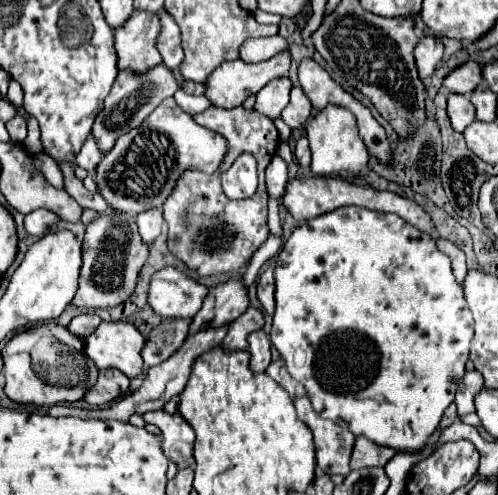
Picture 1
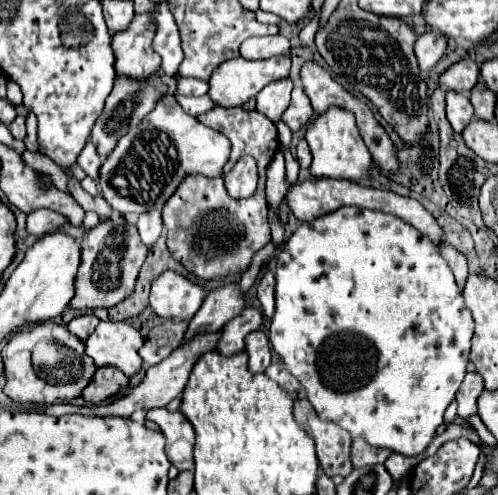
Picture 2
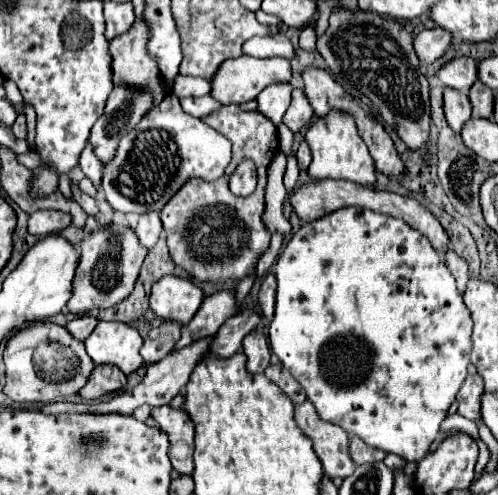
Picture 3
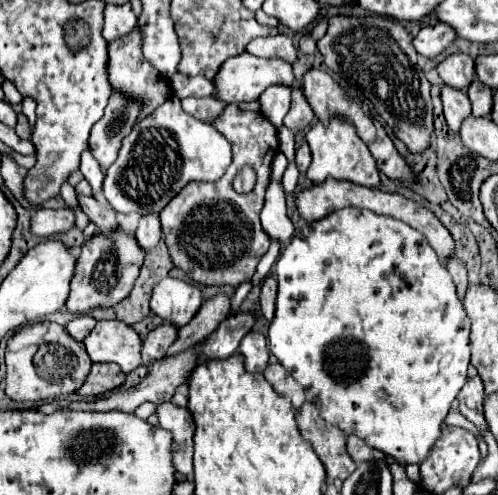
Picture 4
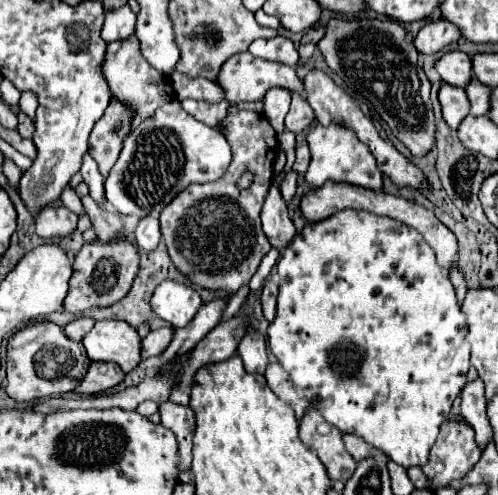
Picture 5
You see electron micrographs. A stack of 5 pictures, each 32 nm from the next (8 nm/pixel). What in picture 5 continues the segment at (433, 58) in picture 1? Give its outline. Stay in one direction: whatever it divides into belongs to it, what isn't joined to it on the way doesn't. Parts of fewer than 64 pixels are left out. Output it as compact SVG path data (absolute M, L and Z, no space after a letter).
M436 20L420 28L418 36L414 38L414 46L422 54L436 54L450 42L456 42L458 38L460 32L452 24L448 24L446 20Z

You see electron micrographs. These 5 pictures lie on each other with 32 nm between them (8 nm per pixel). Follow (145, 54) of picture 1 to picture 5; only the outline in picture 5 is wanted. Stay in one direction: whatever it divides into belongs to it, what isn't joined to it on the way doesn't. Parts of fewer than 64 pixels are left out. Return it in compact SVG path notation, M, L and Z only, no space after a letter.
M132 34L128 40L116 40L116 42L108 44L106 60L104 60L102 70L104 70L106 82L110 84L112 96L118 98L120 102L128 104L130 108L134 108L136 116L132 120L132 128L136 128L140 122L150 118L158 106L162 106L162 104L166 104L168 100L174 98L170 78L164 76L162 72L158 72L156 68L152 68L144 60L144 56L140 54L140 44L136 40L136 34Z

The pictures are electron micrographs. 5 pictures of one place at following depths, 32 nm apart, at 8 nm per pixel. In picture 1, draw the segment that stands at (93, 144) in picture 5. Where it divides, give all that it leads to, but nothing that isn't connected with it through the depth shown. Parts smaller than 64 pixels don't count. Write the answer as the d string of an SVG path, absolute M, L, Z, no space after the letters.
M158 64L152 68L152 72L144 72L144 76L136 76L136 72L118 72L110 94L104 100L102 112L96 116L94 126L92 126L92 136L96 144L100 146L100 152L108 152L118 136L124 132L136 128L144 118L166 98L170 98L178 90L178 82L174 78L174 72L168 72L164 64Z

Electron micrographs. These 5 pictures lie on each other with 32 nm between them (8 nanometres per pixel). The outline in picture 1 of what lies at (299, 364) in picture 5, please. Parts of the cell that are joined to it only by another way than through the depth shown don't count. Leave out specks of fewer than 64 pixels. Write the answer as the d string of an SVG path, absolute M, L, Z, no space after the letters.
M344 206L334 212L322 214L300 224L282 246L274 268L276 278L276 312L270 332L270 340L286 360L288 372L294 380L304 384L308 398L320 418L334 420L342 428L348 428L354 436L364 436L380 446L390 446L402 452L414 452L422 448L430 434L438 428L444 410L454 402L456 388L464 376L464 364L468 360L468 348L472 340L472 312L462 294L462 286L454 280L450 258L438 250L434 238L416 226L408 224L396 214L382 214L358 206Z

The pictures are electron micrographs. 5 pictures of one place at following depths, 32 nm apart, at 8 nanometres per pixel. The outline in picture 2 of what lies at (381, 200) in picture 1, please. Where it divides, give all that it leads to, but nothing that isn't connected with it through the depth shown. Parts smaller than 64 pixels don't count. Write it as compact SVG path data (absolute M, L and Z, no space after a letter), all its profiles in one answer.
M310 178L304 182L296 182L290 186L284 202L290 206L292 214L300 220L300 222L310 222L322 214L334 212L340 206L360 206L360 208L370 208L370 210L378 210L378 212L388 212L394 214L398 218L402 218L404 222L408 222L410 226L414 226L416 230L420 230L422 234L426 234L434 244L440 244L444 240L440 226L436 224L434 216L422 208L420 202L412 200L412 198L404 198L398 196L390 190L376 190L376 188L368 188L368 186L360 186L356 182L350 180L336 180L336 178Z

